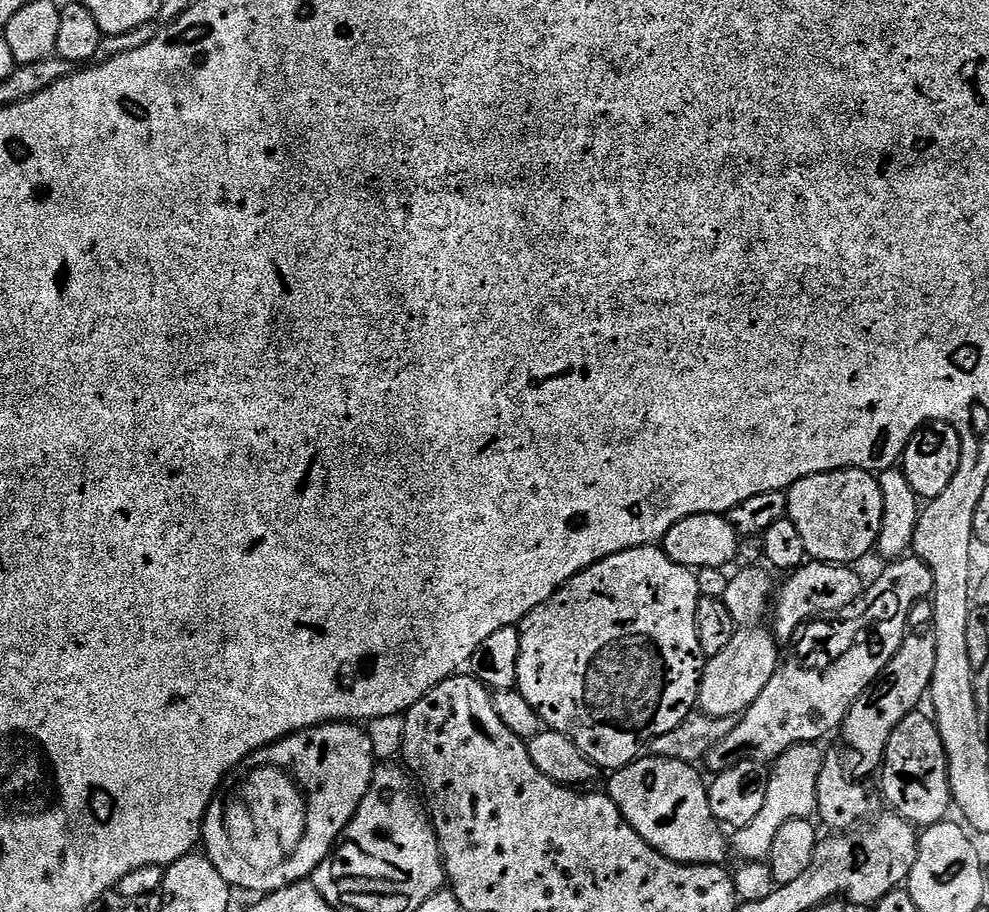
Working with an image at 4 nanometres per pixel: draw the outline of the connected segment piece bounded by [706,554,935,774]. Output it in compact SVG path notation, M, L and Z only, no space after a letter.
M915 554L897 558L887 565L888 569L877 578L873 584L867 585L866 591L859 600L855 600L850 608L843 608L835 617L836 624L828 618L807 625L806 633L812 639L812 644L820 648L824 640L829 640L836 648L841 648L844 653L836 660L833 668L819 672L816 668L807 668L804 664L784 664L777 667L776 672L768 680L767 686L758 694L758 698L744 712L742 719L736 723L734 730L713 746L706 757L709 773L715 774L730 770L730 766L738 766L744 760L753 760L759 764L767 765L775 762L783 752L799 744L810 744L823 741L823 736L828 736L832 731L839 729L848 717L849 710L862 693L872 687L874 681L886 670L890 658L898 654L904 637L909 635L908 619L911 610L920 600L927 600L935 590L934 574L930 566Z

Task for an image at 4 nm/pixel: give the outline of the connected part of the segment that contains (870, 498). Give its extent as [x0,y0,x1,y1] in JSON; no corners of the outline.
[787,468,882,565]

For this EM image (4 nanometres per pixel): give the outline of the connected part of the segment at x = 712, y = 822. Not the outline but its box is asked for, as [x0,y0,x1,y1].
[606,754,730,864]

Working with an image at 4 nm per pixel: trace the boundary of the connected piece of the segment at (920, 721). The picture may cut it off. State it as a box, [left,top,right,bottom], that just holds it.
[879,711,954,826]

